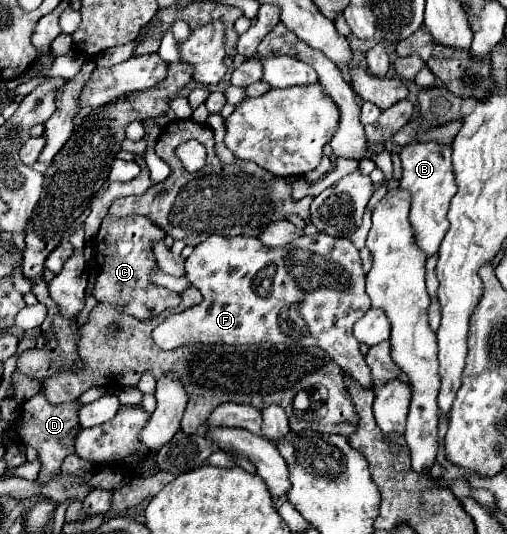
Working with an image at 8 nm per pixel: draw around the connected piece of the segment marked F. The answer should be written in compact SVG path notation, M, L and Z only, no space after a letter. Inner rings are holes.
M324 233L302 235L300 239L294 239L288 247L274 247L274 249L270 249L270 247L262 245L262 241L256 239L256 237L222 237L222 235L212 235L212 237L208 237L206 241L202 241L202 243L198 243L198 245L194 247L192 255L185 260L184 266L186 279L188 279L194 287L200 289L200 293L202 293L204 299L202 299L202 303L198 303L196 307L190 307L190 309L186 309L186 311L182 311L182 313L172 313L172 315L168 315L168 317L152 331L152 337L154 337L154 341L156 341L158 347L162 347L162 349L176 349L176 347L182 347L182 345L188 345L188 343L206 343L206 345L214 345L214 343L224 343L224 345L274 343L274 345L278 345L278 343L288 343L288 341L292 341L294 345L320 347L320 349L324 349L324 351L330 355L330 359L340 365L340 369L344 371L346 377L358 381L358 383L360 383L362 387L366 387L366 389L374 389L374 379L372 379L372 375L370 375L370 367L366 365L364 355L360 353L360 343L358 343L356 337L352 335L354 323L356 323L372 305L368 303L368 295L366 295L366 291L364 291L364 271L362 271L362 263L360 263L360 253L358 253L358 249L354 247L354 243L352 243L348 237L336 239L336 237L330 237L330 235L324 235Z

